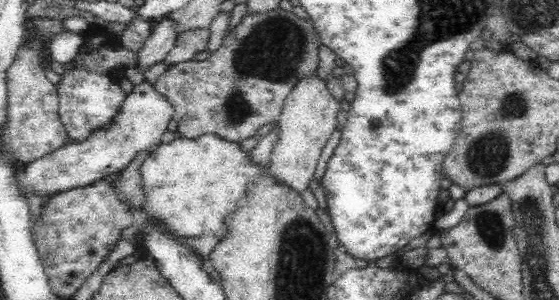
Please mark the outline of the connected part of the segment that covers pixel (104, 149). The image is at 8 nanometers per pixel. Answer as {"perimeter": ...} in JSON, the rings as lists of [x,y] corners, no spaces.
{"perimeter":[[[144,81],[134,86],[123,99],[111,124],[94,130],[81,142],[66,142],[62,147],[28,162],[18,181],[18,187],[26,195],[30,191],[38,197],[54,196],[68,189],[86,187],[106,175],[121,172],[132,162],[136,153],[150,150],[161,143],[163,133],[173,118],[173,109],[167,99],[160,95],[153,84]]]}

